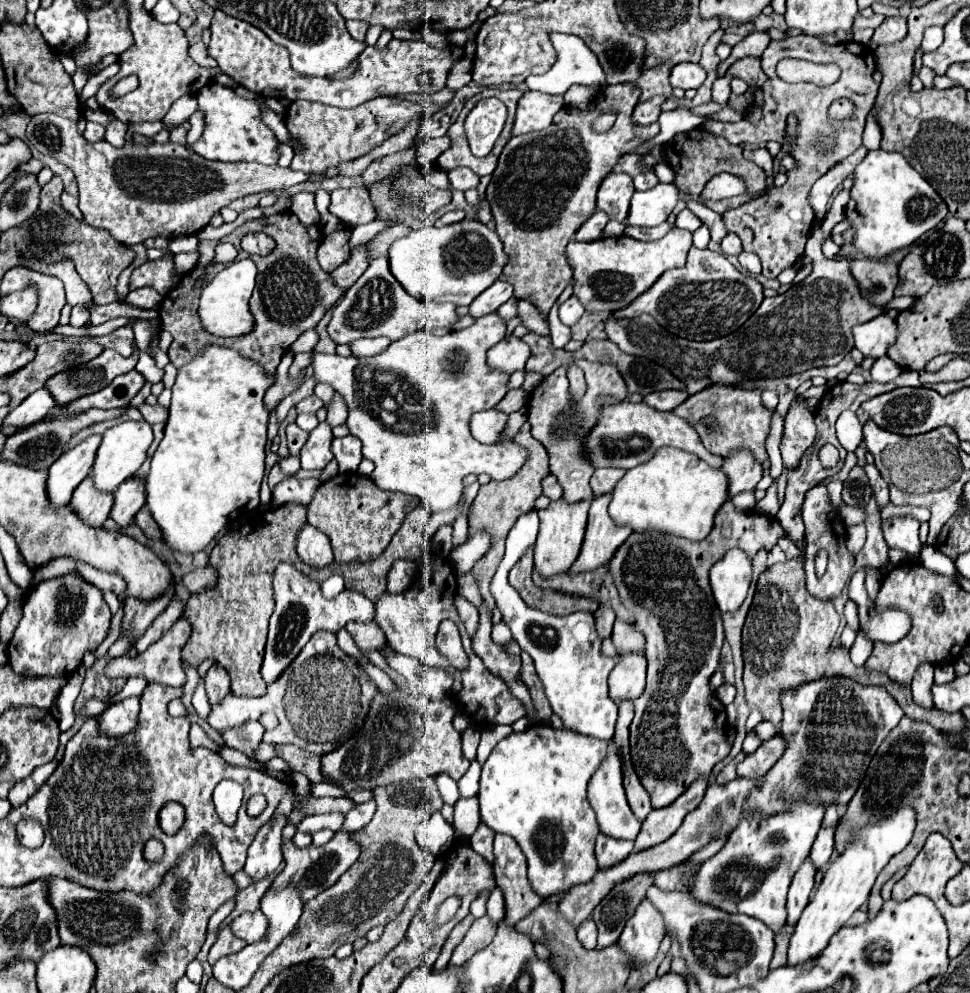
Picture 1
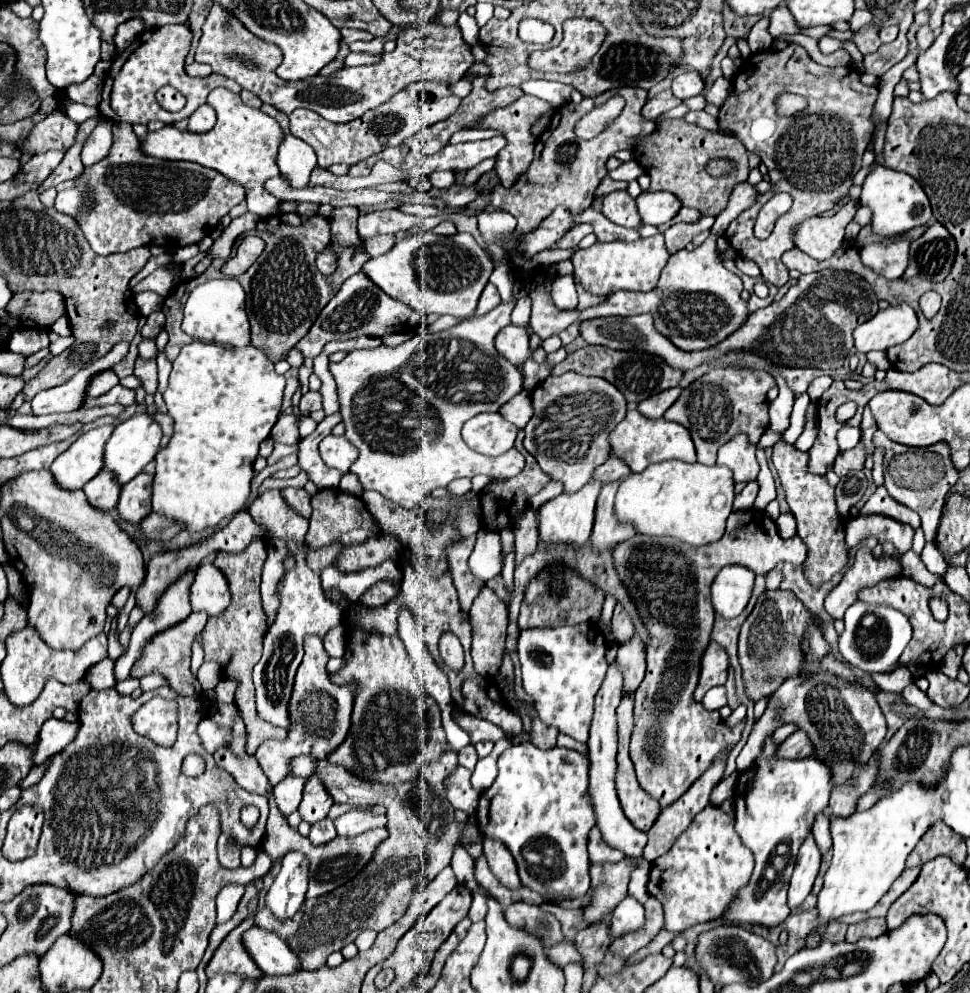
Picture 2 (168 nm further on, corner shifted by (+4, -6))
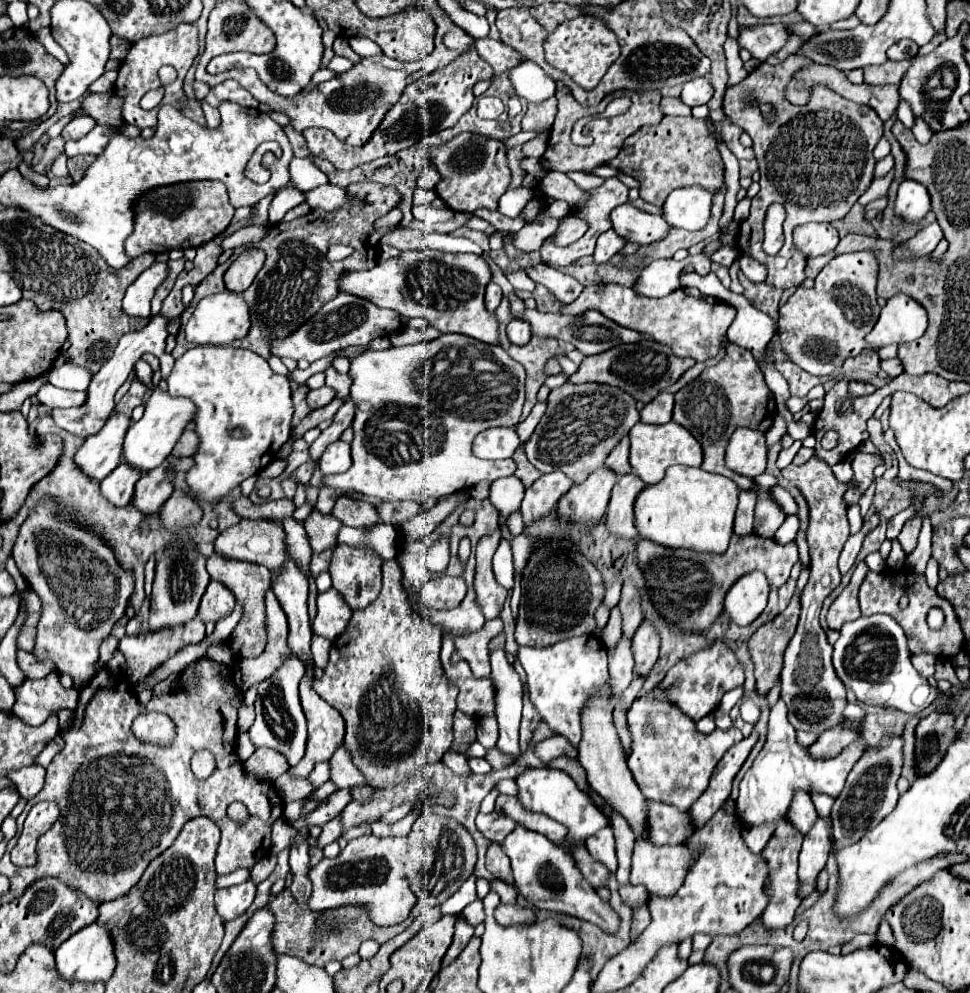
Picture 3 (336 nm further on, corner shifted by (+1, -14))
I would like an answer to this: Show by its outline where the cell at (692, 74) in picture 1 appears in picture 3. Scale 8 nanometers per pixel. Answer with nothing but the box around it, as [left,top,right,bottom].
[681,78,713,106]

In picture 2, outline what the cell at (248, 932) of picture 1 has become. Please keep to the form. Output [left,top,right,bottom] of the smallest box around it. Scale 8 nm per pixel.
[242,926,300,974]

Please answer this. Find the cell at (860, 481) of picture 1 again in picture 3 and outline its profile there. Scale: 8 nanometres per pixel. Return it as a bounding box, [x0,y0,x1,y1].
[845,452,879,504]

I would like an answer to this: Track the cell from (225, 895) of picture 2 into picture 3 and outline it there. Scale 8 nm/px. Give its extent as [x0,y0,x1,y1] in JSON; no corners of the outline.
[215,878,255,922]

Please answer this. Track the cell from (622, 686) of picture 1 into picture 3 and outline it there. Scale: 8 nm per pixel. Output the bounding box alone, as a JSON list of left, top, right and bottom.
[633,620,659,676]

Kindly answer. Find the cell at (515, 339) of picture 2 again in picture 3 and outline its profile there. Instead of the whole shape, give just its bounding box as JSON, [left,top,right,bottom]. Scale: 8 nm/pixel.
[507,318,531,346]

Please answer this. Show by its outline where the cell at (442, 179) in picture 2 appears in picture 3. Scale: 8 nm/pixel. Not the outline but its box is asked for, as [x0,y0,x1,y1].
[419,166,441,188]

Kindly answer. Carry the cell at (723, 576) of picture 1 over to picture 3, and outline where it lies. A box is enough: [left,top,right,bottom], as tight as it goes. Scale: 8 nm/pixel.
[725,572,769,626]

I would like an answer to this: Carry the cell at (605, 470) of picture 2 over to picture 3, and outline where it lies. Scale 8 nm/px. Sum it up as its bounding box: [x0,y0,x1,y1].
[605,434,631,474]

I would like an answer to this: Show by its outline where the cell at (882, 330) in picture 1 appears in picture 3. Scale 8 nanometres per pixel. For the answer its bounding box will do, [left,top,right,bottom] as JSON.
[867,294,927,350]

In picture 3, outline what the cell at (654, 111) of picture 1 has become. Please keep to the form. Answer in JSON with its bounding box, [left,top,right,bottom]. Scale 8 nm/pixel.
[661,98,691,116]

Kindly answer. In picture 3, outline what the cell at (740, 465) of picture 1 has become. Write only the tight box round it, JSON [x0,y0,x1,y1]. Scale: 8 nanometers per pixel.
[725,428,767,478]

